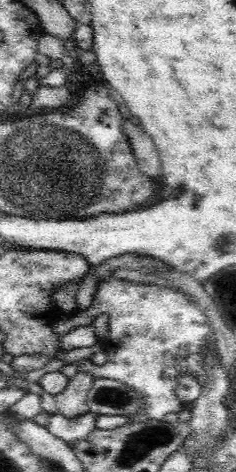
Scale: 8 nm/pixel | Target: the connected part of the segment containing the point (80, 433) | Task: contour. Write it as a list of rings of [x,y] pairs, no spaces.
[[[90,411],[75,418],[57,413],[50,415],[46,428],[72,446],[77,441],[83,441],[95,429],[97,421],[101,421],[101,417]]]

